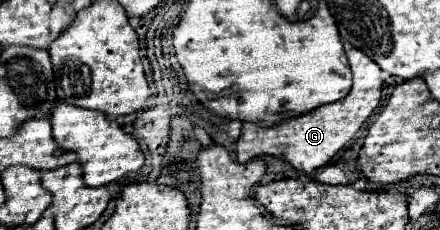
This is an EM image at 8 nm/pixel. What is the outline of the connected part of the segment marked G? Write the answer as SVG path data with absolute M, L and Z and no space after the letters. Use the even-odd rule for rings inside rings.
M351 45L345 47L345 53L353 71L353 87L349 95L343 97L339 103L335 101L321 105L305 115L289 115L289 119L283 119L273 127L263 127L259 123L245 121L241 137L237 141L237 159L241 163L265 153L287 159L299 171L313 173L315 169L327 165L333 159L333 155L359 131L365 119L375 111L375 107L381 101L381 87L383 87L381 69L373 59L369 59L365 53L361 53Z

